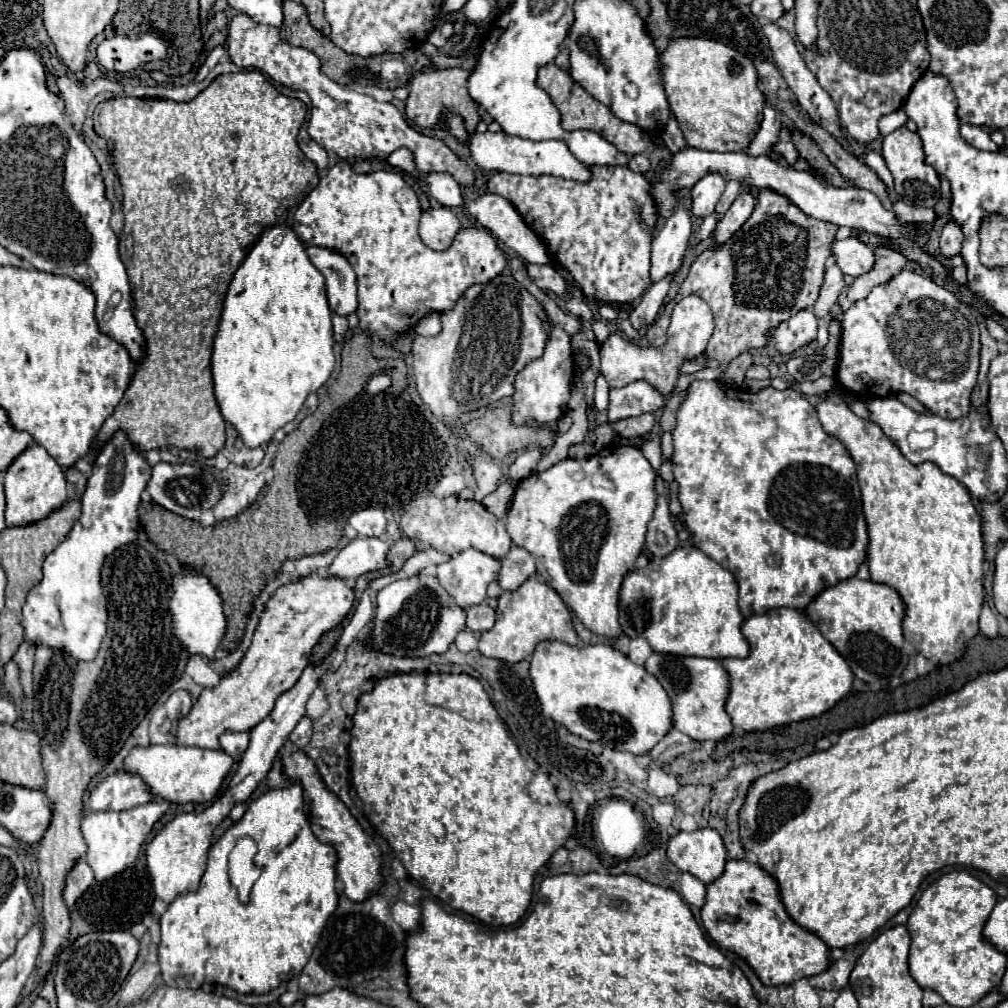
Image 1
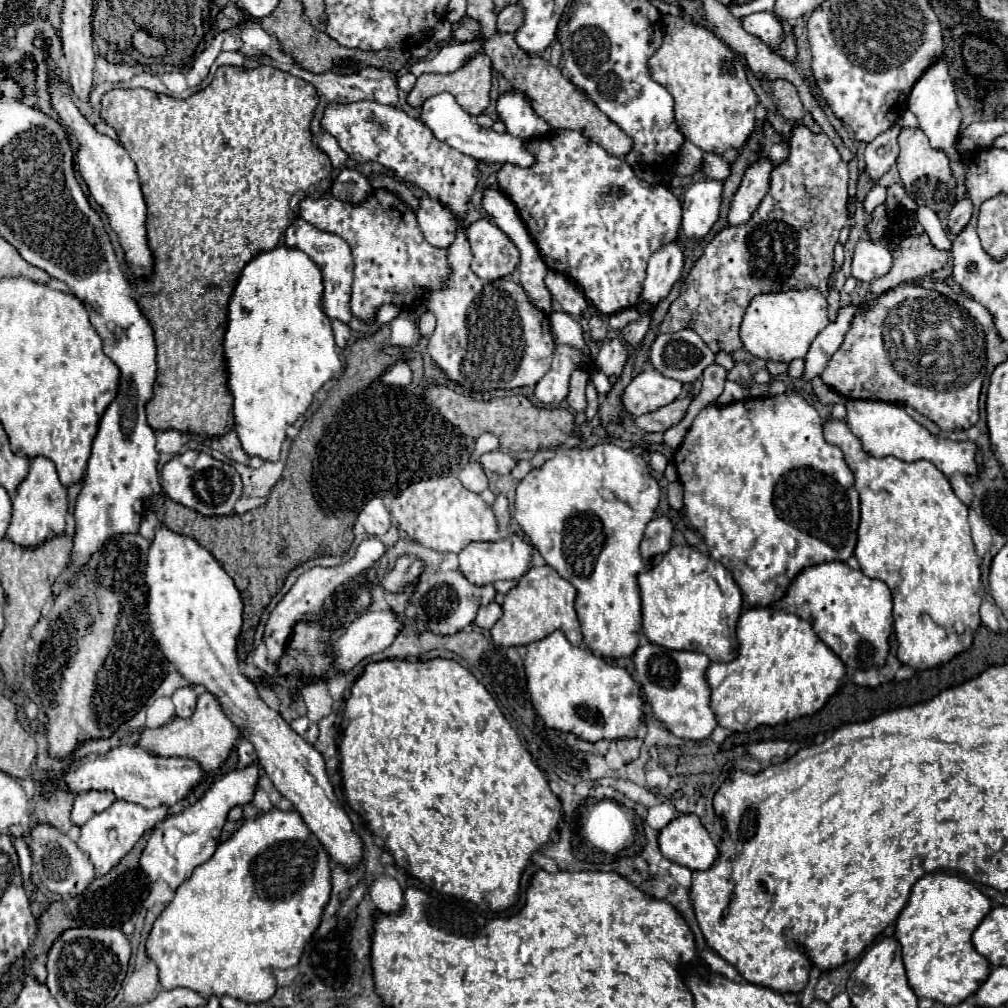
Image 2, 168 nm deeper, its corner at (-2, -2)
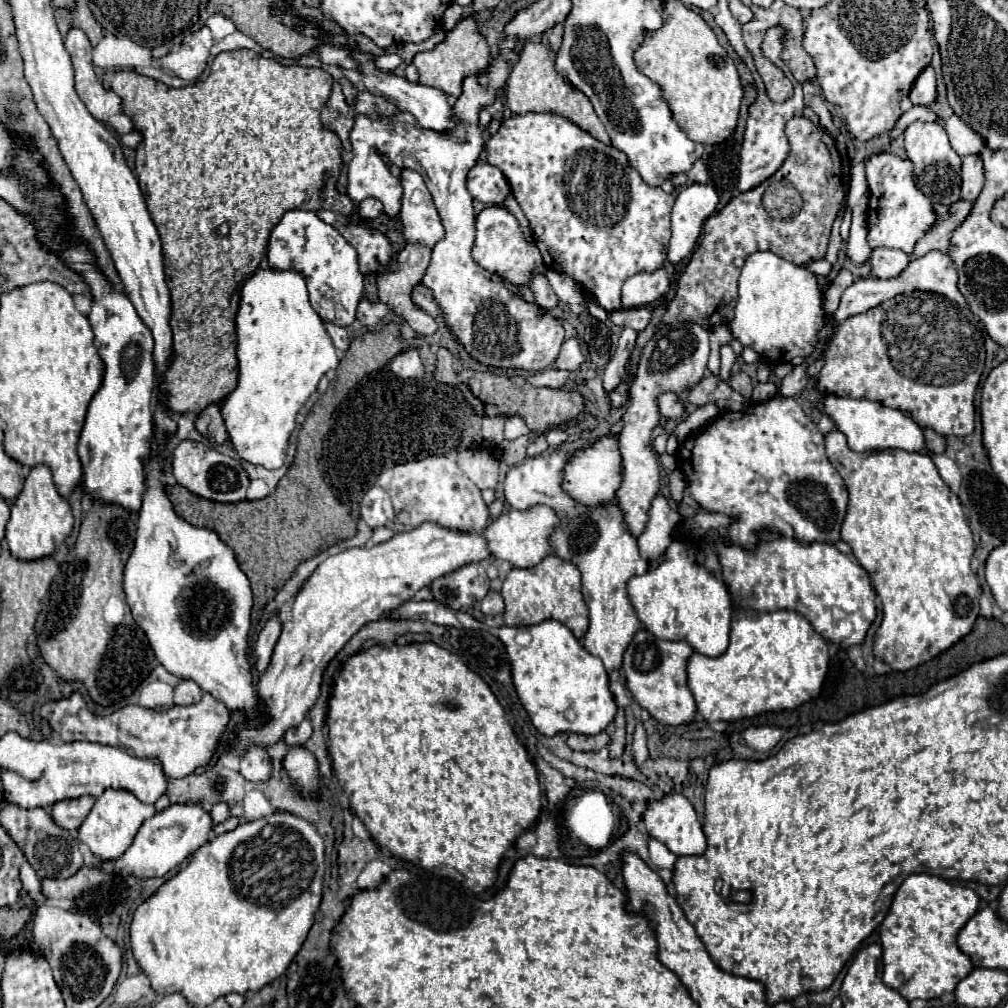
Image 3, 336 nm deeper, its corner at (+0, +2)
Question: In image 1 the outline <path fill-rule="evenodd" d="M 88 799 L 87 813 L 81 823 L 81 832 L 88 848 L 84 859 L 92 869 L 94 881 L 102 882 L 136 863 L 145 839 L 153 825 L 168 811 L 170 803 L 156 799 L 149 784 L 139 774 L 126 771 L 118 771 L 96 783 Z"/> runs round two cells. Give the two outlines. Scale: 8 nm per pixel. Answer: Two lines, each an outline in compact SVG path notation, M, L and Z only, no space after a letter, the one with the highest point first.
M126 771L96 783L86 804L87 811L123 811L156 800L151 787L139 774Z
M156 799L129 810L87 811L81 823L81 832L88 848L84 859L92 869L94 881L107 881L134 865L153 825L165 815L168 808L170 803L167 800Z

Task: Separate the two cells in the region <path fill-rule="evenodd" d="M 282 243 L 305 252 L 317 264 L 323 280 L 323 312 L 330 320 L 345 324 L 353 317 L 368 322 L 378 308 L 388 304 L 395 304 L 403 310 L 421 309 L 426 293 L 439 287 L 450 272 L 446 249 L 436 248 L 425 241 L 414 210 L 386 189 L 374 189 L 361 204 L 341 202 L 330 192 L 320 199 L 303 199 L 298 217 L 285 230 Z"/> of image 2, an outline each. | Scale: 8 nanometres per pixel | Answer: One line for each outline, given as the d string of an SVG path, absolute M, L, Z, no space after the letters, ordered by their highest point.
M374 189L374 192L361 204L341 202L330 192L320 199L306 198L300 202L298 217L303 218L318 230L337 234L351 247L354 279L350 305L354 317L361 318L364 322L371 320L378 308L388 304L395 304L403 310L423 308L426 293L439 287L442 280L449 276L450 268L446 259L446 249L436 248L425 241L414 210L407 207L396 194L386 189Z
M296 217L296 220L285 230L282 243L288 248L305 252L317 264L323 280L323 296L321 299L323 312L330 320L340 320L340 322L348 324L354 317L350 305L354 261L349 244L337 234L318 230L301 217Z

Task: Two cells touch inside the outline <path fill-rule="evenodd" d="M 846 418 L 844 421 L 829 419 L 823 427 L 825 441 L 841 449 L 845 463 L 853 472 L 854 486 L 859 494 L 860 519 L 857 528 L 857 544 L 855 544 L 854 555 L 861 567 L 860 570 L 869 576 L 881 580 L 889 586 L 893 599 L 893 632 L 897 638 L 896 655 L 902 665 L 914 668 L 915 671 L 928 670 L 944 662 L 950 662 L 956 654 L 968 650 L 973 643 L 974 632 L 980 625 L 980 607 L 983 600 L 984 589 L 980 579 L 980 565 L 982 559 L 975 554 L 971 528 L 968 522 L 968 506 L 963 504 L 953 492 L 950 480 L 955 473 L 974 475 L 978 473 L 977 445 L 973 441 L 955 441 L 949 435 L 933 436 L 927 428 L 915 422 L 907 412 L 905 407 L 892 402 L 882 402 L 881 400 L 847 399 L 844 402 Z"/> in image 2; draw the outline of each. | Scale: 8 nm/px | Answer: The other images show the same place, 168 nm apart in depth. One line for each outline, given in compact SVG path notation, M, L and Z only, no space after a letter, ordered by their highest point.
M847 399L844 402L844 422L851 433L861 441L863 451L873 458L895 456L905 462L927 460L941 470L945 477L955 473L974 475L978 473L977 445L973 441L955 441L949 435L933 436L927 428L915 422L905 407L881 400Z
M829 419L823 427L825 441L837 448L841 449L845 463L853 472L854 486L859 494L860 501L860 519L859 527L857 528L857 544L855 544L854 555L861 567L860 570L869 576L881 580L889 586L893 599L893 632L897 638L896 655L902 665L914 668L915 671L928 670L928 668L936 667L944 662L950 662L956 654L960 654L964 650L968 650L973 643L974 632L980 625L980 607L983 600L984 589L980 579L980 565L982 559L979 559L975 554L975 546L973 545L971 528L968 522L968 506L963 504L953 492L950 480L945 477L932 462L927 460L917 460L916 462L905 462L898 460L895 456L885 456L883 458L873 458L863 451L861 441L851 433L851 429L847 427L847 423L839 420Z

